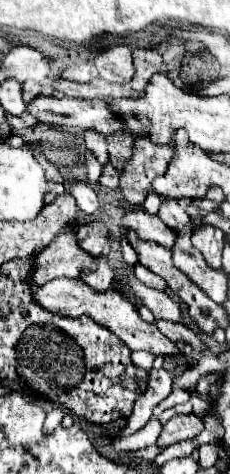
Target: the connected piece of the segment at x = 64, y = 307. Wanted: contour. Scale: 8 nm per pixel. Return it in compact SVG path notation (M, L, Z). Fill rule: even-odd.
M58 278L54 282L48 282L44 286L40 286L36 290L36 302L40 306L44 306L46 310L54 312L54 314L62 314L62 316L72 316L78 318L82 314L88 314L90 318L94 318L98 324L110 328L118 338L122 338L130 350L148 350L154 356L162 354L162 356L170 356L170 358L178 358L180 352L176 348L174 342L170 342L158 328L156 324L148 324L144 322L138 312L136 306L120 292L116 290L108 290L108 292L94 292L90 286L86 286L82 280L68 280L68 278Z

